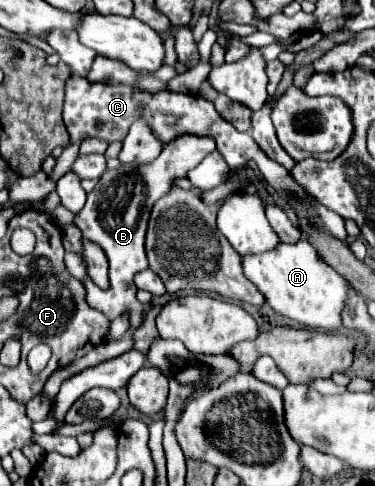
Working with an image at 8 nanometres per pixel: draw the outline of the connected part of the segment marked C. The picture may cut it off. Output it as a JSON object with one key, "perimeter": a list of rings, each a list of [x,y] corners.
{"perimeter":[[[69,76],[69,80],[65,82],[65,104],[63,104],[63,120],[65,120],[65,126],[71,134],[71,144],[63,150],[63,154],[57,158],[57,164],[53,168],[53,172],[49,174],[49,180],[57,182],[67,170],[71,170],[73,166],[73,160],[77,158],[77,150],[79,150],[79,144],[81,140],[89,138],[89,136],[97,136],[105,142],[123,142],[123,138],[127,136],[129,132],[129,126],[139,120],[139,118],[145,118],[147,126],[151,128],[151,134],[161,140],[161,142],[171,142],[173,138],[177,136],[183,136],[183,134],[195,134],[195,136],[213,136],[215,142],[217,142],[217,150],[221,152],[221,156],[225,158],[225,162],[229,164],[231,170],[247,164],[249,160],[255,160],[263,178],[277,190],[277,192],[283,192],[287,194],[289,198],[295,198],[295,200],[301,200],[305,204],[311,204],[315,206],[317,210],[317,216],[319,220],[325,224],[325,228],[339,240],[345,242],[347,238],[347,232],[345,232],[345,220],[341,216],[337,216],[337,212],[325,208],[323,204],[317,204],[301,186],[293,184],[293,178],[289,176],[289,172],[269,160],[261,148],[255,144],[255,140],[251,138],[249,132],[239,132],[235,130],[227,120],[223,120],[215,106],[205,100],[203,96],[197,96],[197,94],[179,94],[179,92],[157,92],[157,94],[149,94],[149,92],[141,92],[141,90],[135,90],[131,86],[125,86],[125,84],[105,84],[105,82],[91,82],[87,78],[79,78],[79,76]]]}

